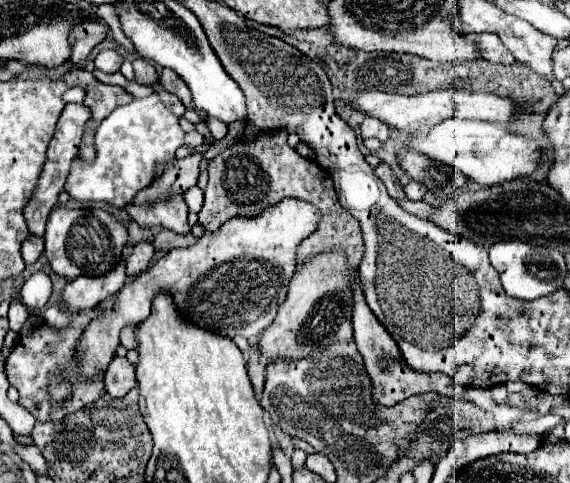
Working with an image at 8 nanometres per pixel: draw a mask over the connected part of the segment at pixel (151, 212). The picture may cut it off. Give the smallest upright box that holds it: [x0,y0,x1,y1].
[126,197,190,233]

